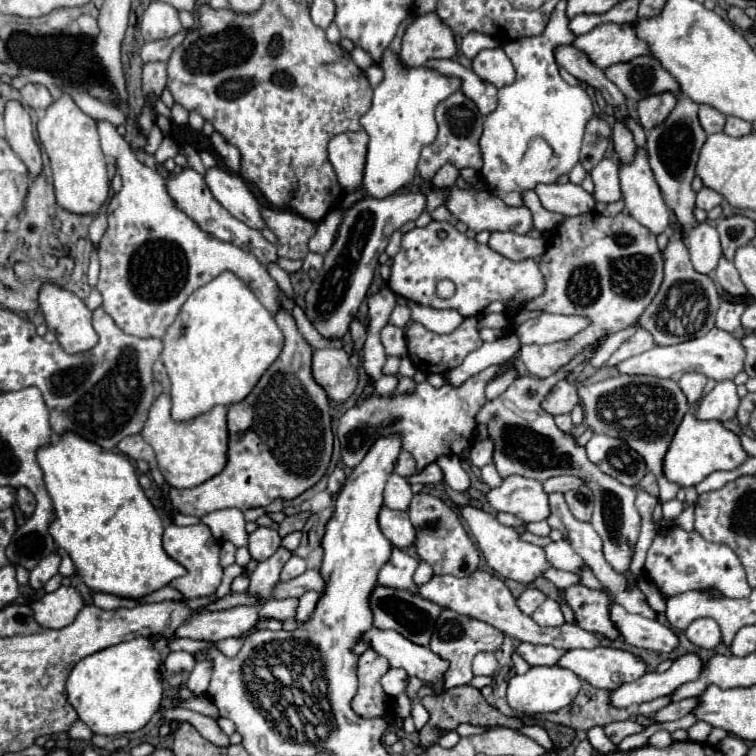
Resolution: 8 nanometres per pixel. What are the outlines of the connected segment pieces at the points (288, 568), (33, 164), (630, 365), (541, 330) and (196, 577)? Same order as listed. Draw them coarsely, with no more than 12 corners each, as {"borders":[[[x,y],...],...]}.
{"borders":[[[293,555],[281,571],[281,581],[299,577],[307,569],[305,559]],[[17,101],[5,107],[9,147],[31,177],[43,171],[31,117]],[[735,333],[653,347],[617,365],[673,381],[687,371],[725,381],[743,371]],[[541,313],[513,329],[521,345],[555,343],[587,325],[583,317]],[[207,525],[165,527],[163,549],[187,569],[183,597],[215,593],[223,569]]]}

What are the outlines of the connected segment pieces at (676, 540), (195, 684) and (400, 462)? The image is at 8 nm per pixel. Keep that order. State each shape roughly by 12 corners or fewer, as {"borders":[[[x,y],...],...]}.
{"borders":[[[679,525],[659,529],[645,573],[663,597],[751,593],[739,557]],[[197,661],[189,675],[187,687],[201,695],[211,681],[213,663]],[[399,453],[395,473],[409,477],[415,473],[415,459]]]}

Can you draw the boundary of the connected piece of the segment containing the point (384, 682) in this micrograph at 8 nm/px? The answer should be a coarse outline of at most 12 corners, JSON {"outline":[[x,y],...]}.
{"outline":[[389,669],[381,677],[381,687],[389,697],[405,691],[407,673]]}

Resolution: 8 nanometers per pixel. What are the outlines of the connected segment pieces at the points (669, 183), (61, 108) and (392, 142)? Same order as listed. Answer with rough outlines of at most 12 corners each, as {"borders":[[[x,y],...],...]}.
{"borders":[[[681,95],[647,131],[649,165],[683,231],[693,217],[695,163],[707,133]],[[65,93],[37,121],[57,203],[97,213],[109,197],[95,121]],[[401,23],[361,117],[369,135],[359,189],[385,199],[409,185],[437,135],[435,105],[459,81],[401,67]]]}

